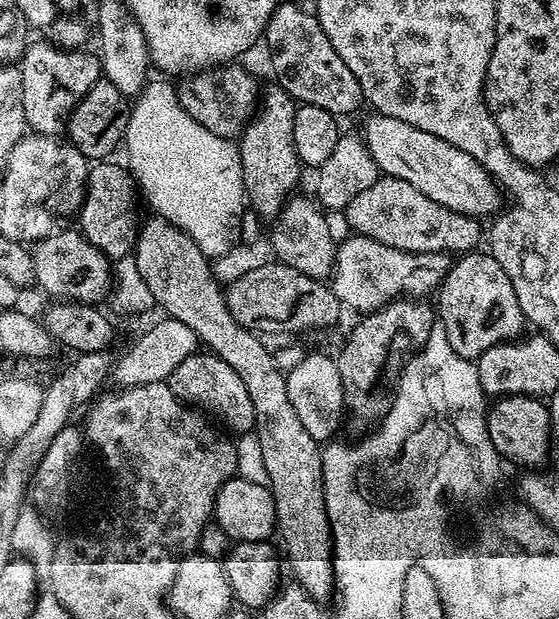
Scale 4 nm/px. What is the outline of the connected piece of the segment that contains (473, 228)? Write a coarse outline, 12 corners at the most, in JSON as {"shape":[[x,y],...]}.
{"shape":[[380,175],[352,233],[406,252],[478,249],[480,221]]}

